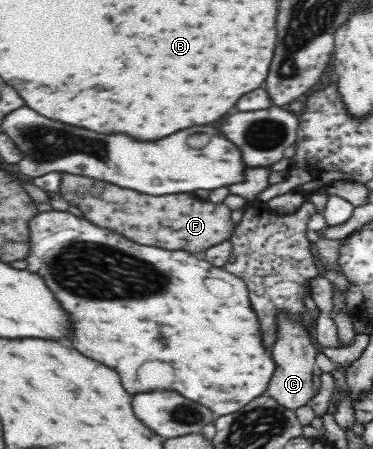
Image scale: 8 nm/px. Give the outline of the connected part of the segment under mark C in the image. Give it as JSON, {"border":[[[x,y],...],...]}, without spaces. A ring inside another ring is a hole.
{"border":[[[281,312],[278,317],[277,339],[271,349],[271,359],[276,363],[277,371],[273,372],[266,396],[273,397],[274,401],[287,409],[296,410],[308,405],[315,397],[315,377],[318,376],[315,363],[317,349],[311,340],[310,331],[301,322],[287,317],[287,312]]]}

